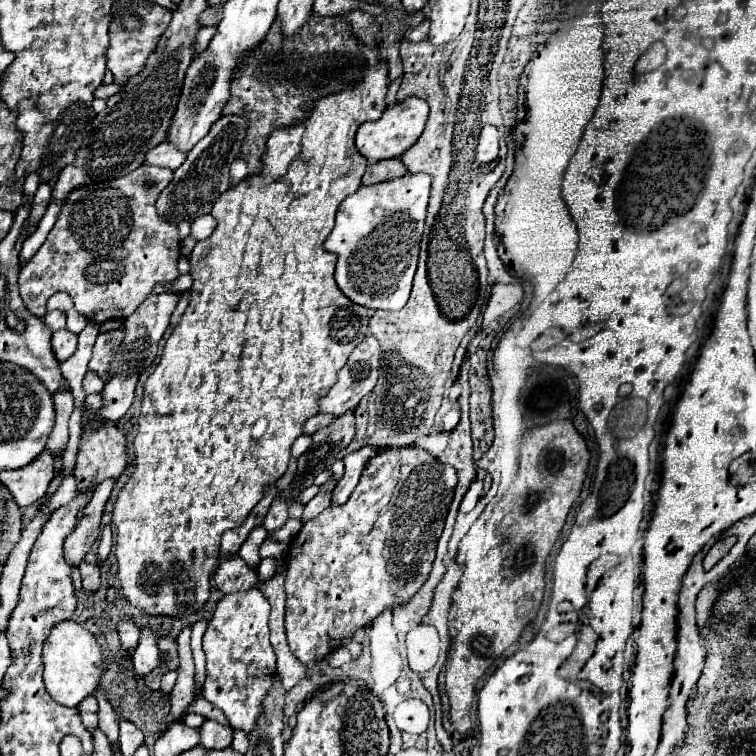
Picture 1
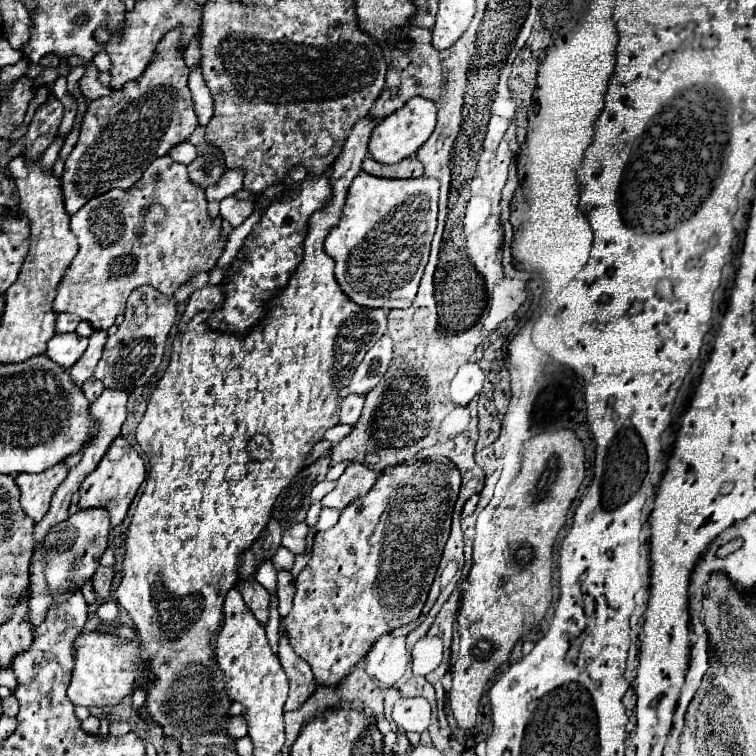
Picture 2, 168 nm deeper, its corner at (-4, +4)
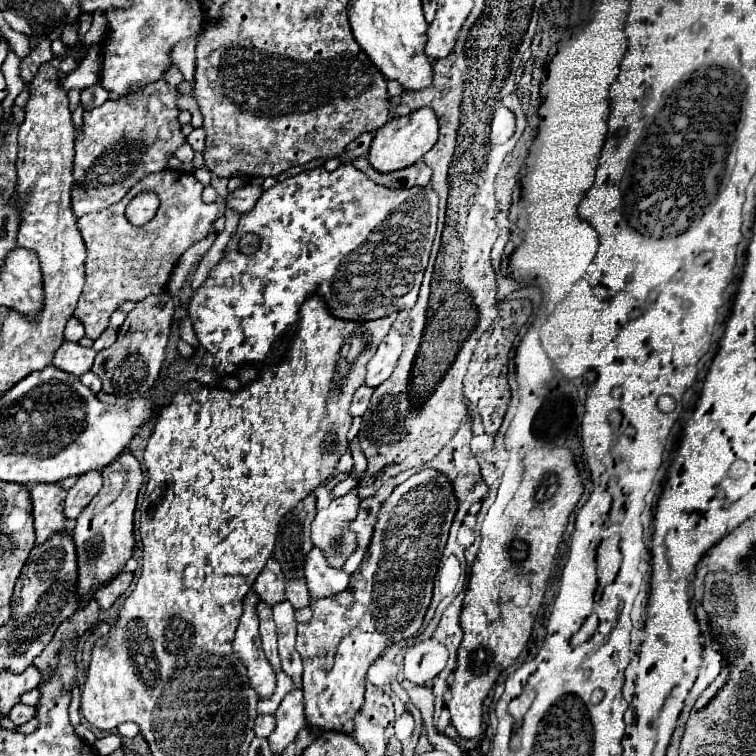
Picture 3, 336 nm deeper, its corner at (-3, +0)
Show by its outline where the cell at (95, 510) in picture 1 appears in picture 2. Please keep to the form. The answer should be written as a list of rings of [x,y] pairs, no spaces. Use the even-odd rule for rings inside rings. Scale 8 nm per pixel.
[[[105,508],[93,510],[79,510],[77,514],[63,520],[59,526],[53,526],[51,532],[35,546],[35,554],[31,560],[31,590],[29,590],[29,612],[27,618],[33,630],[47,618],[47,610],[51,606],[59,606],[61,602],[69,600],[71,594],[79,592],[81,586],[93,578],[99,560],[107,548],[109,536],[109,514]],[[35,570],[43,572],[45,588],[33,588],[35,584]]]

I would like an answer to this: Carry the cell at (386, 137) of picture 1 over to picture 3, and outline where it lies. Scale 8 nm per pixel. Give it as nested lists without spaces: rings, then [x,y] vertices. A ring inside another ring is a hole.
[[[420,108],[410,112],[408,116],[392,118],[380,130],[376,130],[372,146],[370,146],[370,164],[378,172],[394,172],[406,168],[420,160],[438,140],[438,120],[430,108]]]

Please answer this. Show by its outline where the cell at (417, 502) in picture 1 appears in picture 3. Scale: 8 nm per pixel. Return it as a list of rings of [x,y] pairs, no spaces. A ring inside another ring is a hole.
[[[434,468],[416,472],[394,488],[394,492],[382,502],[372,542],[362,558],[362,564],[350,576],[348,588],[326,598],[310,600],[312,618],[310,622],[298,624],[296,650],[304,662],[304,706],[306,720],[312,728],[316,726],[320,730],[340,730],[352,734],[352,720],[364,700],[364,676],[368,666],[384,652],[384,648],[410,638],[420,630],[422,618],[432,600],[432,582],[438,572],[456,506],[456,492],[452,492],[452,484],[444,474]]]

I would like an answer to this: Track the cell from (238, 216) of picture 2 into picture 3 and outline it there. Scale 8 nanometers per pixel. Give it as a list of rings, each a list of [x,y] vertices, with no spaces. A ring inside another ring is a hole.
[[[244,186],[244,188],[236,188],[232,190],[228,196],[226,196],[226,208],[238,212],[240,216],[250,212],[256,204],[256,200],[260,198],[262,194],[262,188],[260,186]]]

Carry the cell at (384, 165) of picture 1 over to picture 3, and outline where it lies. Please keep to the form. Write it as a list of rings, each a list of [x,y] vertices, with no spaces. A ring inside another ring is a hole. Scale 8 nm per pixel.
[[[356,158],[352,162],[358,170],[362,170],[370,180],[374,180],[380,186],[386,188],[412,188],[412,186],[428,186],[430,184],[430,176],[432,170],[420,160],[412,166],[406,166],[404,170],[396,170],[392,174],[380,174],[378,170],[374,170],[370,166],[370,162],[366,158]]]

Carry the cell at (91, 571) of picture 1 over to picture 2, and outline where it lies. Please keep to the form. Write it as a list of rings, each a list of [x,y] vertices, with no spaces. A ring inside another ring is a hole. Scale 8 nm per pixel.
[[[99,566],[97,568],[97,574],[93,576],[93,590],[95,590],[97,598],[105,600],[109,596],[113,578],[115,578],[115,568],[109,568],[109,566]]]

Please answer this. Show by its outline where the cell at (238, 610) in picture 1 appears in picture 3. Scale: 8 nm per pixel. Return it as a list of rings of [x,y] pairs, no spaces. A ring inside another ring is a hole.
[[[250,590],[244,596],[244,612],[240,616],[232,650],[244,662],[252,690],[258,694],[260,700],[268,700],[272,698],[276,690],[276,674],[272,672],[272,666],[262,650],[262,642],[258,634],[256,602],[258,602],[258,596]]]

